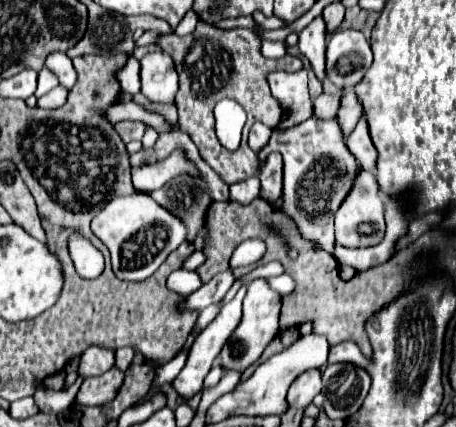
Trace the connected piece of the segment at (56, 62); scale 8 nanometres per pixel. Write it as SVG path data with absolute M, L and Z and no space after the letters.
M52 52L46 58L46 68L58 76L58 80L60 80L60 84L64 88L70 90L74 86L74 82L76 82L76 70L72 66L72 60L64 52Z

